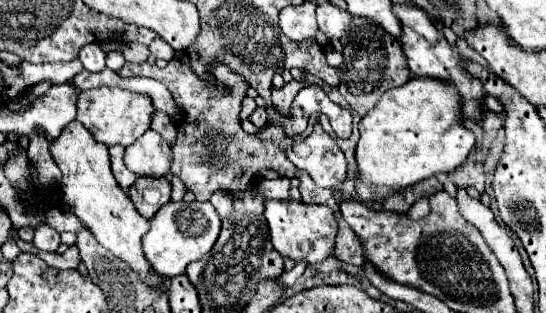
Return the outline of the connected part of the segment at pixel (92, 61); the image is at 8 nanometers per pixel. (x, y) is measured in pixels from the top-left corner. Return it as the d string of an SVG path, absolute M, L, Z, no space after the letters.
M89 43L79 51L79 61L87 71L101 71L105 69L105 53L99 43Z

